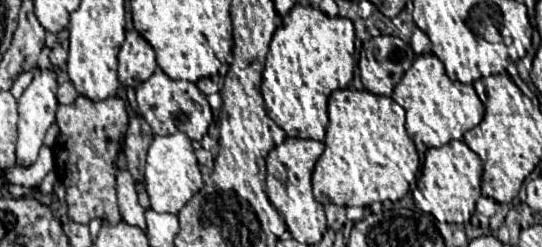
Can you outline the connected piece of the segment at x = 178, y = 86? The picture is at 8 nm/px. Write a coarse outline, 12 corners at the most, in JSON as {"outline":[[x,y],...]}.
{"outline":[[161,68],[137,88],[155,134],[201,140],[213,120],[197,84]]}

